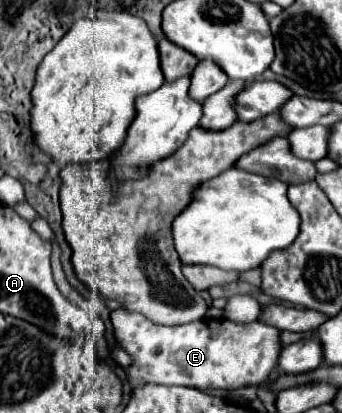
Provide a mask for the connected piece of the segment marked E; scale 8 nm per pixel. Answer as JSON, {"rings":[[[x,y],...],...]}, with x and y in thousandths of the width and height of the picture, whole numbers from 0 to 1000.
{"rings":[[[357,743],[327,753],[322,772],[339,826],[392,869],[392,884],[374,893],[386,942],[409,927],[538,932],[567,942],[696,942],[760,932],[801,893],[819,850],[819,801],[760,777],[702,787],[667,772],[614,772],[608,782],[567,777],[497,792],[456,787],[421,763]]]}

